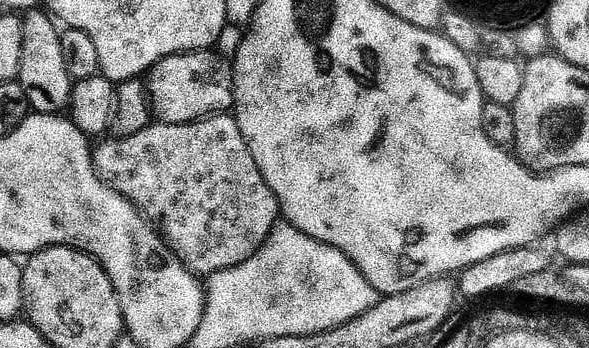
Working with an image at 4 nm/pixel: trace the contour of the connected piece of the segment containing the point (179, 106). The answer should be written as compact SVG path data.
M204 50L202 52L185 52L181 56L170 56L165 58L162 62L155 65L149 73L148 88L151 91L151 107L154 115L158 117L162 123L165 124L188 124L189 122L197 122L205 119L206 116L213 116L216 114L227 114L235 107L235 70L230 59L227 60L223 56L218 56L218 51Z

